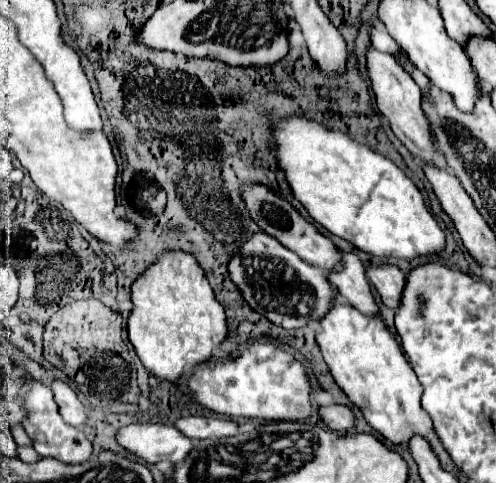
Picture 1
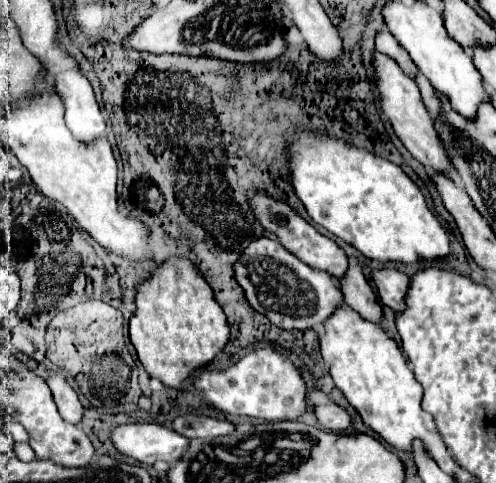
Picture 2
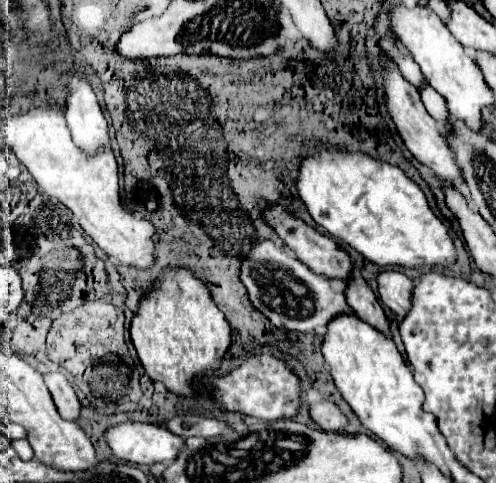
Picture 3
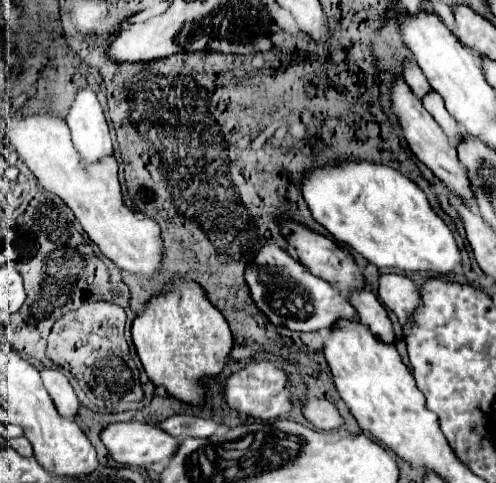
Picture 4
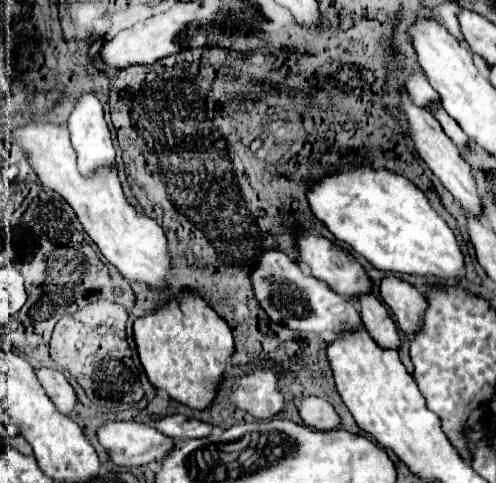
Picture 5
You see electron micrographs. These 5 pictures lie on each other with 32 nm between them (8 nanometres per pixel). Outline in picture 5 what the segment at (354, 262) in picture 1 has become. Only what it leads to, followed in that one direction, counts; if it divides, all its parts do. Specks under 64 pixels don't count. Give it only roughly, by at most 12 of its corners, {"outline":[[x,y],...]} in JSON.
{"outline":[[376,296],[360,298],[362,324],[384,350],[400,350],[394,320]]}

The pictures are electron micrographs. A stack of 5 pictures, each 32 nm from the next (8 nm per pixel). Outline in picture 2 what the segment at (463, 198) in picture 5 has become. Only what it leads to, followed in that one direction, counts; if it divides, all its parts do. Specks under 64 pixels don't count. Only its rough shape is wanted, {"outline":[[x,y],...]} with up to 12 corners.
{"outline":[[374,54],[382,110],[406,150],[438,174],[456,168],[420,90]]}

